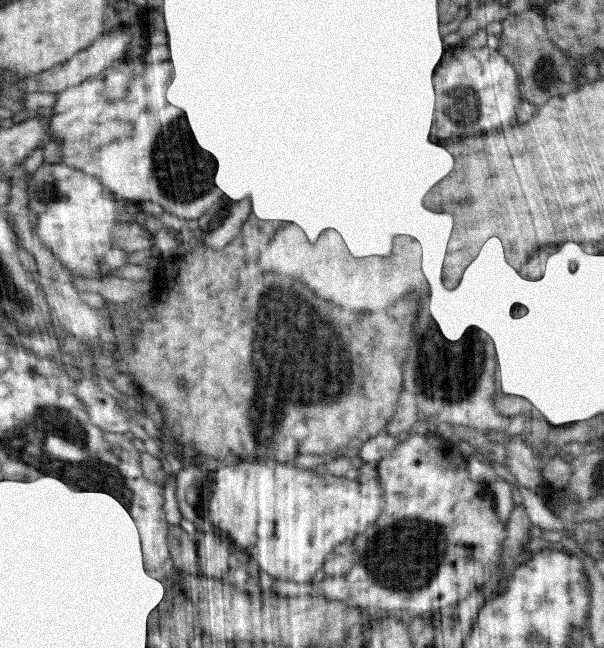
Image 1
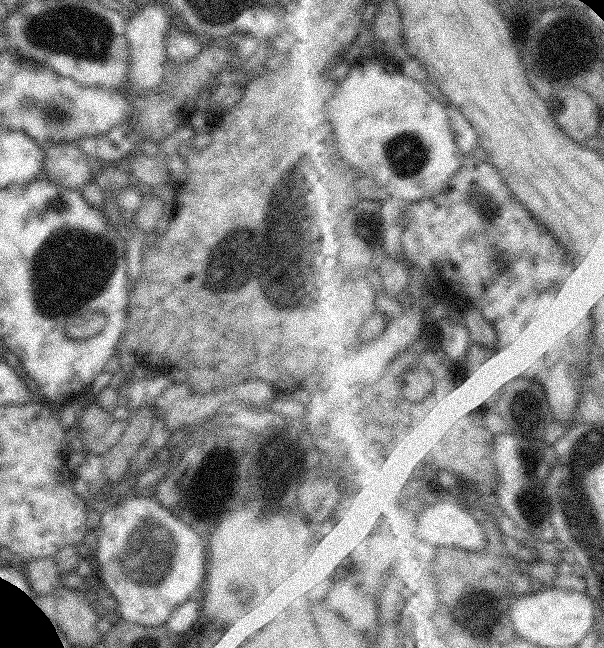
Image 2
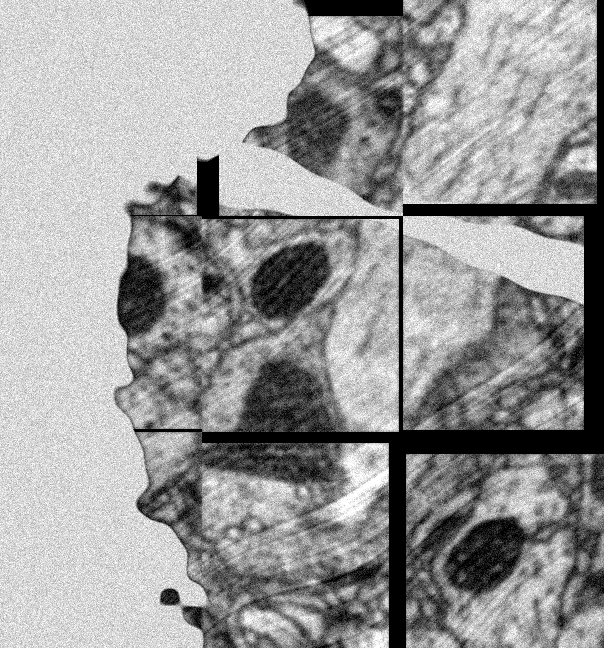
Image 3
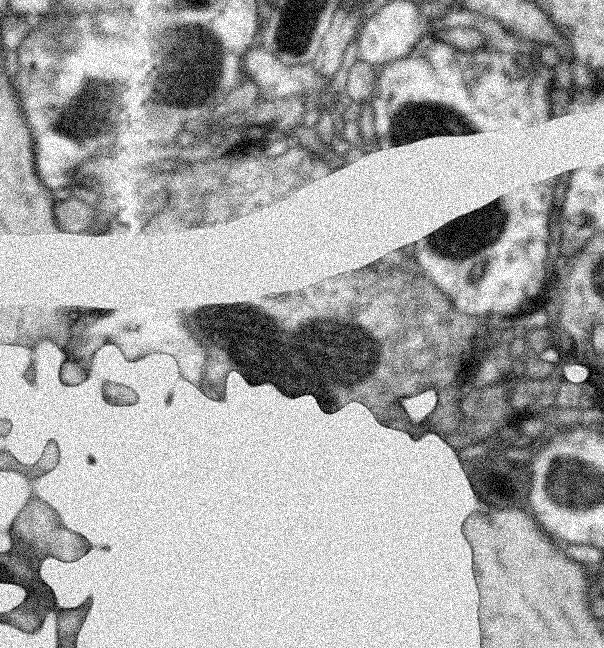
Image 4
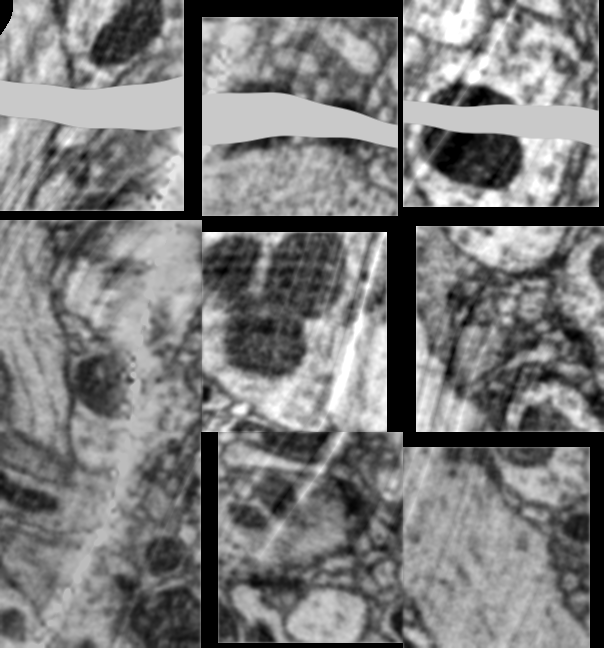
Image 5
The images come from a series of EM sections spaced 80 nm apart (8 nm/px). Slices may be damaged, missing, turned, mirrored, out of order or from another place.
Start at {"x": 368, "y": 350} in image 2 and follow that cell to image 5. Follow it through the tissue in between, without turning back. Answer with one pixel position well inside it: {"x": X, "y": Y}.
{"x": 242, "y": 455}

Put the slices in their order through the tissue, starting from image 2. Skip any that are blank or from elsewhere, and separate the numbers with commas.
2, 4, 5, 1, 3

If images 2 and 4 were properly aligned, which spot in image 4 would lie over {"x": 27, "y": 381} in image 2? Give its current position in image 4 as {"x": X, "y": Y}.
{"x": 550, "y": 252}

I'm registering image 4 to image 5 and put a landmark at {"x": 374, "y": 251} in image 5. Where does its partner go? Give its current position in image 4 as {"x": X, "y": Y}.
{"x": 413, "y": 337}

